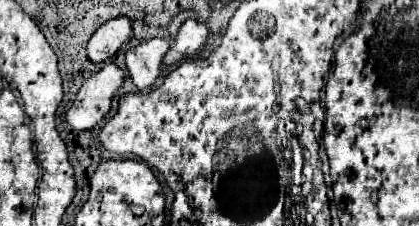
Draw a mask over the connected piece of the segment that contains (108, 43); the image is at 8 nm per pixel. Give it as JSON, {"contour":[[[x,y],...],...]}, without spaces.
{"contour":[[[128,17],[110,19],[88,41],[88,59],[92,63],[110,61],[132,39],[132,23]]]}

